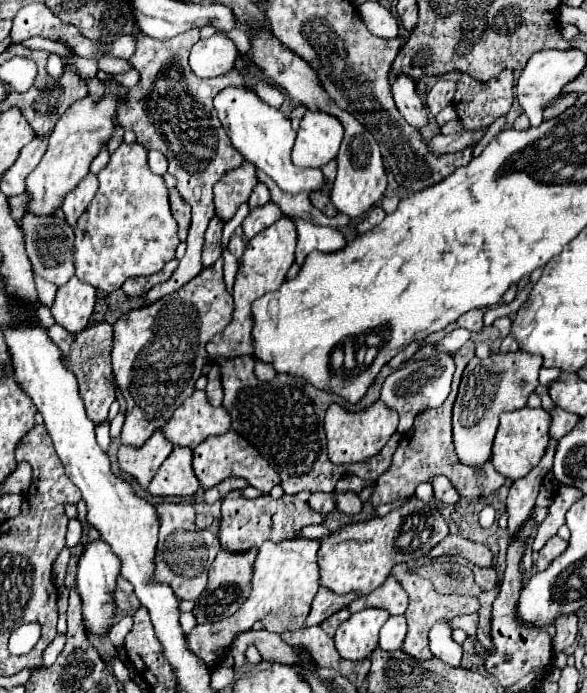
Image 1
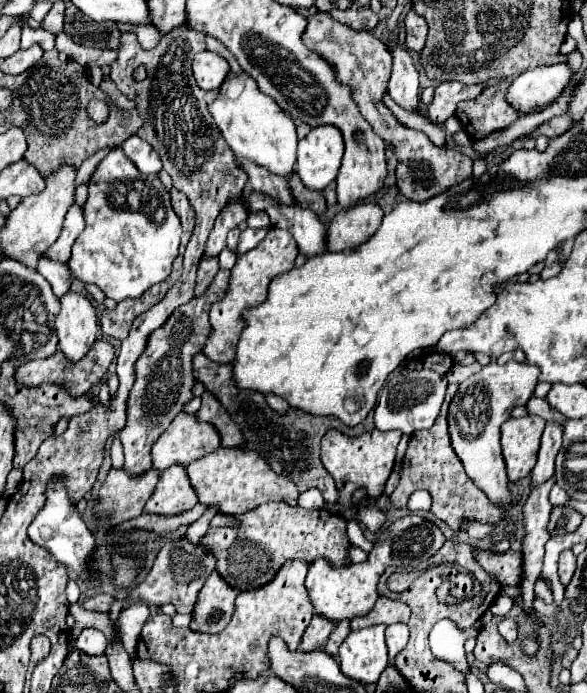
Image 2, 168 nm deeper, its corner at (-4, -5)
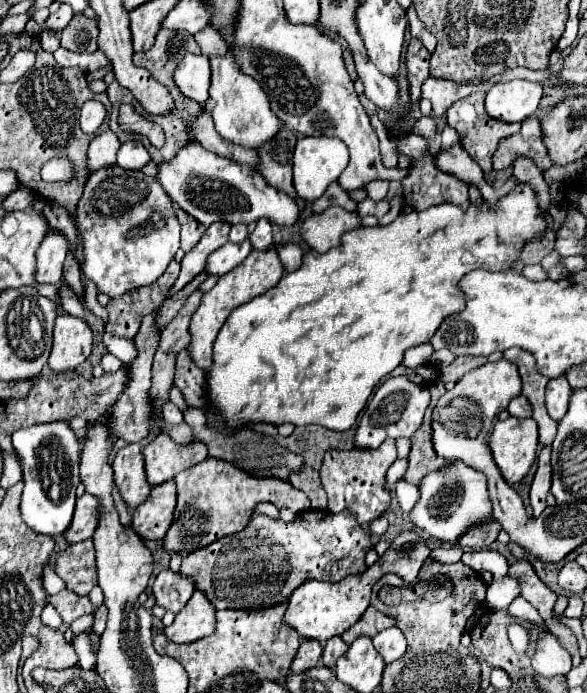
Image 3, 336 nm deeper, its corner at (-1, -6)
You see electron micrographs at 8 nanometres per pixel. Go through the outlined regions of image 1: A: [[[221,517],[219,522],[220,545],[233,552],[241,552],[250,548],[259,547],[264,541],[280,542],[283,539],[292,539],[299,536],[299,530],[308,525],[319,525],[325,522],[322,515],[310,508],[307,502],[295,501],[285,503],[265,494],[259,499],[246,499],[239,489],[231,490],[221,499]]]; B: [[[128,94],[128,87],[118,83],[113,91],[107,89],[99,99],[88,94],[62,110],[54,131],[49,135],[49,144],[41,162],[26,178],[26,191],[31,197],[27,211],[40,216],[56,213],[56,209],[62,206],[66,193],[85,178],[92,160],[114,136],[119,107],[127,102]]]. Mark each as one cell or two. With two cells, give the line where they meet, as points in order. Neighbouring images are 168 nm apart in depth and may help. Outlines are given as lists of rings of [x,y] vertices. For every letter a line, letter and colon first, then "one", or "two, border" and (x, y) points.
A: one
B: one

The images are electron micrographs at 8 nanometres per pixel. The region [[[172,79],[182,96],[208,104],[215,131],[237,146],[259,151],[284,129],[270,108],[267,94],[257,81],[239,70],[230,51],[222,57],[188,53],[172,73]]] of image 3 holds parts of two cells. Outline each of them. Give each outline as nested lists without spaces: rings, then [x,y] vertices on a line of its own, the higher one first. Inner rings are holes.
[[[230,51],[226,56],[211,56],[210,66],[212,75],[208,108],[215,131],[237,146],[259,151],[284,129],[284,124],[270,108],[267,94],[257,81],[239,70]]]
[[[188,53],[181,59],[172,79],[182,96],[196,100],[196,103],[209,104],[209,87],[211,84],[210,57]]]

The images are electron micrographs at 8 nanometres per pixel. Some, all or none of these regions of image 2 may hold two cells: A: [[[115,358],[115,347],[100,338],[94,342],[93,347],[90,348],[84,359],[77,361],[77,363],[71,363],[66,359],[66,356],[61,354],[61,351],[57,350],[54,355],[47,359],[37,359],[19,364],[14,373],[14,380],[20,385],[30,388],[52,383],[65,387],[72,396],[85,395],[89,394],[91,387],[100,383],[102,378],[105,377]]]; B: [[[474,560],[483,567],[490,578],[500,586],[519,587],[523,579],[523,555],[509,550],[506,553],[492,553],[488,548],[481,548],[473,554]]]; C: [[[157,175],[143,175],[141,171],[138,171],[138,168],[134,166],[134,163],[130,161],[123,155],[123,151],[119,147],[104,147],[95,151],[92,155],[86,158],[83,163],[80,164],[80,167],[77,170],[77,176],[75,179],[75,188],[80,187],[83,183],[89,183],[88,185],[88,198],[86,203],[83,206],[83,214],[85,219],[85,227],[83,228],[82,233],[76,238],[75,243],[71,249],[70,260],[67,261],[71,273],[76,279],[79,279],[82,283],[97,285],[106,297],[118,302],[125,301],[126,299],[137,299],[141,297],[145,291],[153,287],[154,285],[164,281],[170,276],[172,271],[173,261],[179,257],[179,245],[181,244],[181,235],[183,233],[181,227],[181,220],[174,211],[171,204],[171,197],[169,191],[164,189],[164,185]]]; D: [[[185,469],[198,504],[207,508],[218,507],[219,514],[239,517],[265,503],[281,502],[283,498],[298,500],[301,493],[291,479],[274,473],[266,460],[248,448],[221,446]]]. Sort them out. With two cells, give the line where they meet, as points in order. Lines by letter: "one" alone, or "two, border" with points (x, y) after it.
A: one
B: one
C: two, border (115, 148), (97, 165), (89, 182)
D: one

